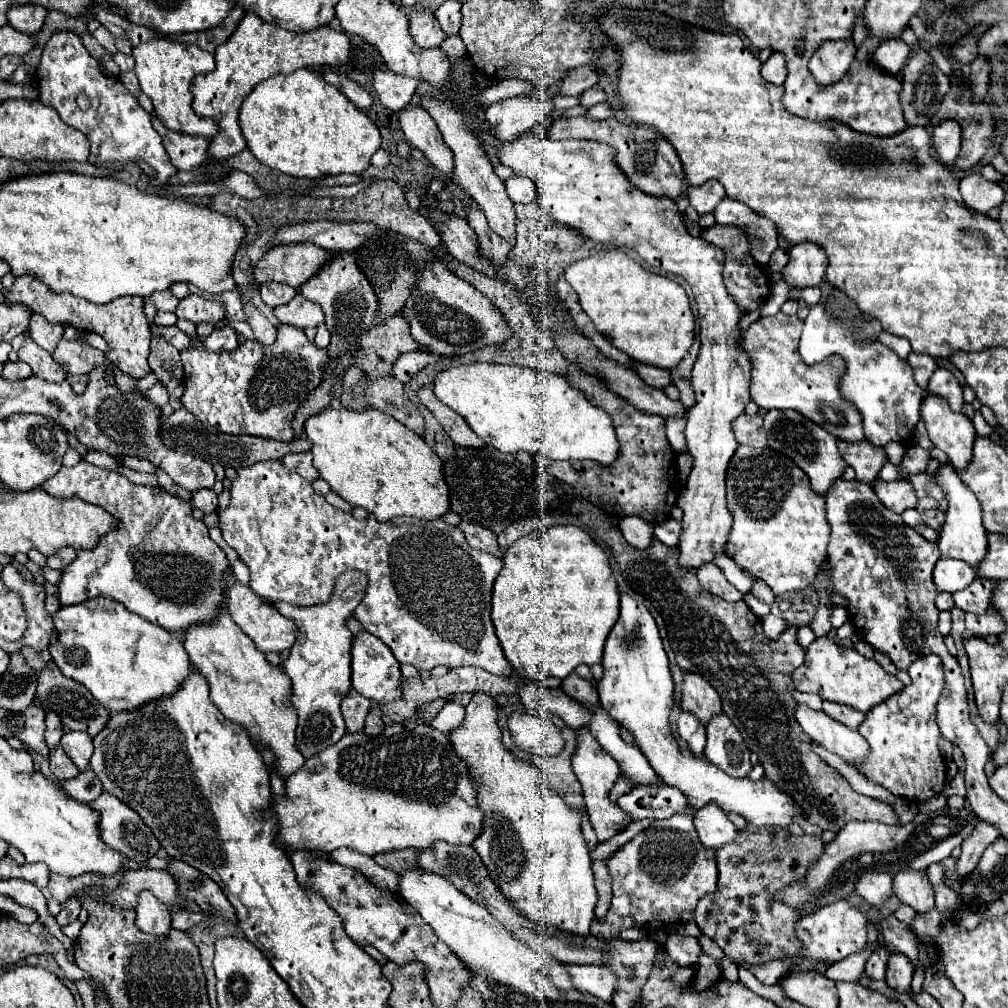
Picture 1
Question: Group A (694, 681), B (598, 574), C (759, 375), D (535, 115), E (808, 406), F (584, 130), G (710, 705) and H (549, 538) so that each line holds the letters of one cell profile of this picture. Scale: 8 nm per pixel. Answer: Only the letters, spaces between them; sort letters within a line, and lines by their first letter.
A G
B H
C E
D
F

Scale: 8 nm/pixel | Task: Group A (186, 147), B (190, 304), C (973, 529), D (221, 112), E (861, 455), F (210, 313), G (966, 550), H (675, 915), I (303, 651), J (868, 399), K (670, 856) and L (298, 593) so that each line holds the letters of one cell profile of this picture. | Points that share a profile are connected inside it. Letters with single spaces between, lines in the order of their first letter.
A
B F
C G
D
E
H K
I
J
L

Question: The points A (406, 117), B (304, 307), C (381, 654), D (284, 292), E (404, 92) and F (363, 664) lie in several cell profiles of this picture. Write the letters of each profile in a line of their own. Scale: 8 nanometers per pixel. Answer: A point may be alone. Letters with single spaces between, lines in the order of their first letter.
A
B
C F
D
E

